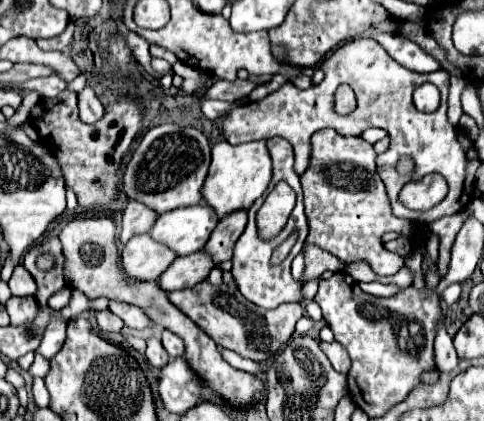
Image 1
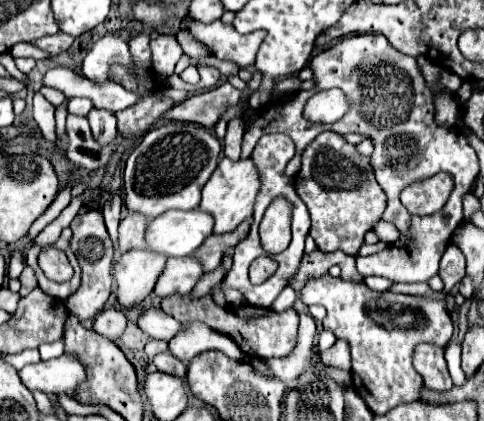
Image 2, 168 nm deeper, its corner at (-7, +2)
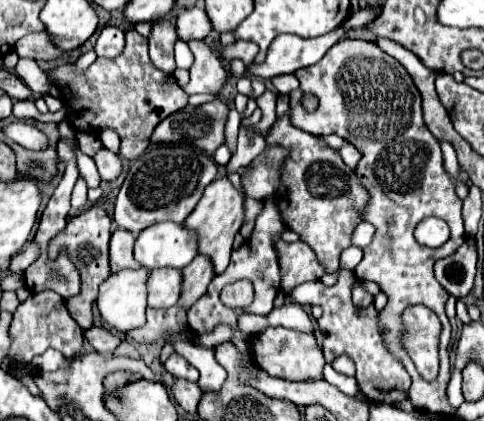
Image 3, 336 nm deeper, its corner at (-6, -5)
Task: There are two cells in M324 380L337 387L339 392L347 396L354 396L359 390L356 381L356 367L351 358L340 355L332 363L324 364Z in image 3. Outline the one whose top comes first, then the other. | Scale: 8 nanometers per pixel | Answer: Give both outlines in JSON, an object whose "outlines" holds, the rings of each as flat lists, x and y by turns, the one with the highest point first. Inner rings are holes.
{"outlines":[[[340,355,340,357,334,359,331,366,333,366,338,373,342,373,342,375,356,376,356,367,353,361,345,355]],[[330,363,324,364,324,380,330,385,337,387,339,392,347,396,354,396,359,390,356,376,345,376,338,373]]]}

